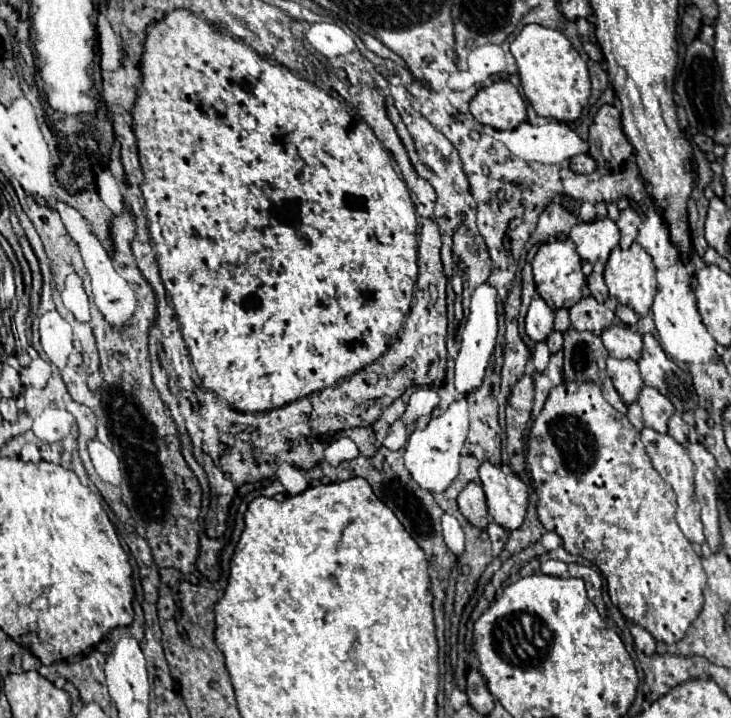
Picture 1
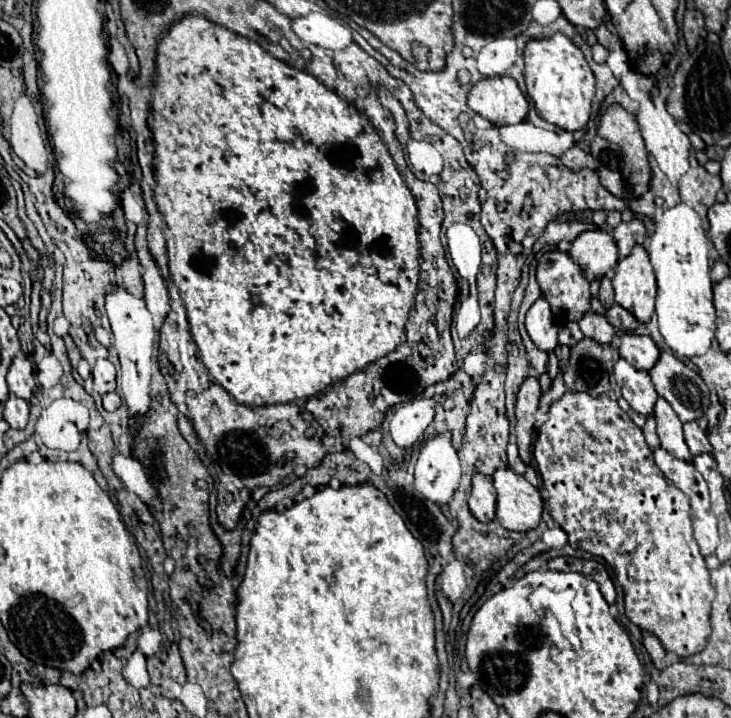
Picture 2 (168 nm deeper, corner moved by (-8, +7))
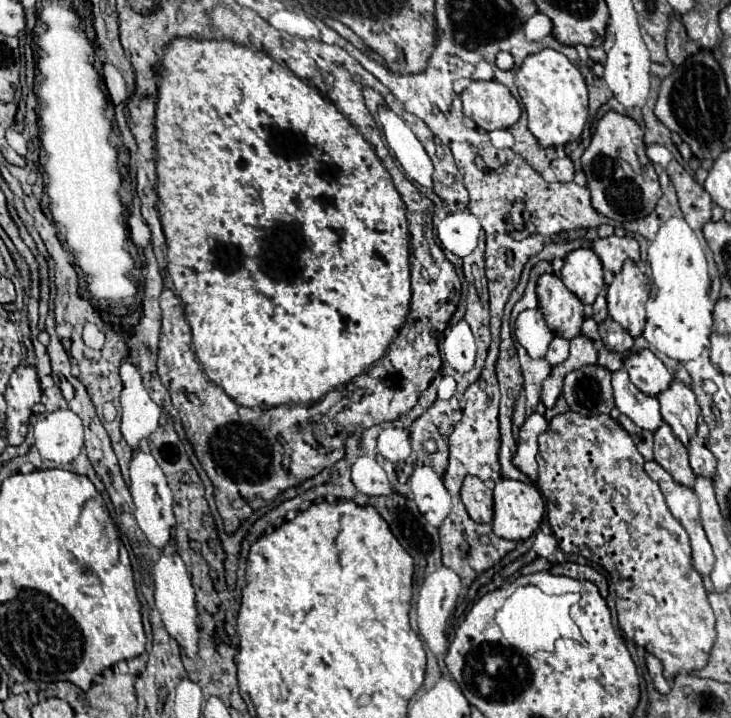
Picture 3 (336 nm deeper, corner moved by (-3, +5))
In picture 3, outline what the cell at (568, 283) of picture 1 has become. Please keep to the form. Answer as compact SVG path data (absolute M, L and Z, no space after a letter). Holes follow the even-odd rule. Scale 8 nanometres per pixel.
M543 275L537 285L537 297L545 323L557 337L571 341L581 333L583 305L559 277Z

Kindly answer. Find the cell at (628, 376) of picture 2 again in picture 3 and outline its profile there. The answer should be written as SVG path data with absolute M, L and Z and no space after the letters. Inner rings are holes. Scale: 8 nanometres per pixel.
M625 369L613 373L613 397L615 397L615 407L623 415L627 415L637 427L655 433L663 425L659 413L659 401L655 397L639 393L639 389L635 389Z

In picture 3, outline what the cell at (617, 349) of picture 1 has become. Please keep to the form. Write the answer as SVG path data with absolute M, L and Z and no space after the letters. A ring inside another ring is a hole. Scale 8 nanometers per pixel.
M649 349L633 353L625 359L625 369L631 377L631 383L645 395L657 397L669 389L673 375L667 371L661 359L657 359Z

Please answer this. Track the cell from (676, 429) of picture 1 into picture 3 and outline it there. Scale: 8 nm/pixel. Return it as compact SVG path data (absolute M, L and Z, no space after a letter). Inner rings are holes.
M691 443L689 445L689 463L693 473L699 477L715 477L715 455L705 447L705 445L697 445Z

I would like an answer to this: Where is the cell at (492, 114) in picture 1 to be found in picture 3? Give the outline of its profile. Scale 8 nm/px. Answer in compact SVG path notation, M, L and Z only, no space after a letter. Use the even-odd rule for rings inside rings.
M495 79L471 81L459 97L463 101L463 115L471 117L485 131L509 129L521 115L517 99Z

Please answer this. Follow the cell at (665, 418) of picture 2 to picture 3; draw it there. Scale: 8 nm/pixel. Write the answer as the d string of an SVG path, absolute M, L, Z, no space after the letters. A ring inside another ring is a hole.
M665 423L655 431L655 461L681 485L693 487L695 475L691 473L687 449L681 441L675 439L671 427Z

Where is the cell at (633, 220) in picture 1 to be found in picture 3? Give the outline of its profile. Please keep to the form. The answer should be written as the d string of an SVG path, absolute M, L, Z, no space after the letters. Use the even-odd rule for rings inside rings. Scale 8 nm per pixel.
M611 235L611 237L605 237L605 239L597 239L591 249L601 259L603 269L611 275L619 273L627 259L639 263L639 245L629 235L625 235L625 237Z

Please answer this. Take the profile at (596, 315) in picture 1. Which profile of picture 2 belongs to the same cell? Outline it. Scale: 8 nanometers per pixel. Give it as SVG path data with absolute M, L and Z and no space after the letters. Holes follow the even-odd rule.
M584 313L584 317L578 321L582 333L586 337L592 337L600 343L612 343L614 335L616 335L616 329L612 327L612 323L606 319L604 313Z

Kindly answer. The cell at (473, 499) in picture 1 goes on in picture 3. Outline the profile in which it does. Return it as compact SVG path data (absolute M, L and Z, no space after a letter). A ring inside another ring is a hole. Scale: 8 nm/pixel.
M467 475L461 487L461 501L467 513L477 523L491 523L493 519L493 491L477 477Z

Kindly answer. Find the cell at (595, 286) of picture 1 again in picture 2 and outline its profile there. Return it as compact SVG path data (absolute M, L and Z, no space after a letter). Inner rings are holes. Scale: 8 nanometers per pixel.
M604 277L600 281L600 301L604 305L604 309L610 309L614 305L614 289L612 289L612 281L608 277Z

